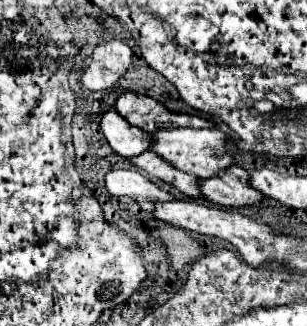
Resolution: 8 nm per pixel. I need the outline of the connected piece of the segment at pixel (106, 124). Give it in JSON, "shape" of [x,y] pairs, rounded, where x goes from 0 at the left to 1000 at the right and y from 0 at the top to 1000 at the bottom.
{"shape":[[[352,337],[326,387],[365,460],[391,479],[430,485],[469,460],[489,460],[495,448],[495,411],[417,380],[378,337]]]}

